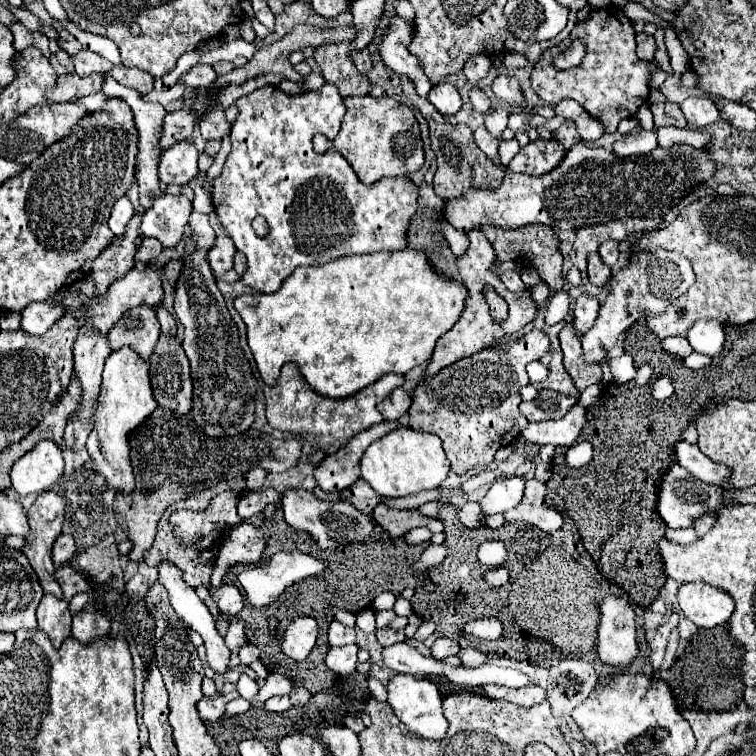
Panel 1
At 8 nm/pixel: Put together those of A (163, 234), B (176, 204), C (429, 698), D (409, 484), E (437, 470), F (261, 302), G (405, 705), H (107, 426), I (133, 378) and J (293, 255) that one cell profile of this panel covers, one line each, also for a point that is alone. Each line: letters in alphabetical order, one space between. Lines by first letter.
A B
C G
D E
F
H I
J

